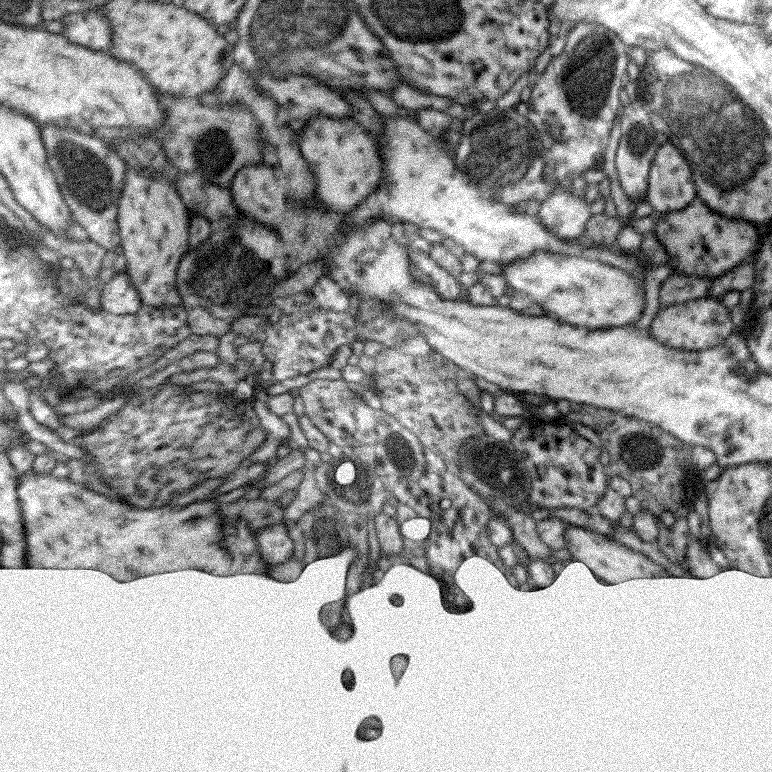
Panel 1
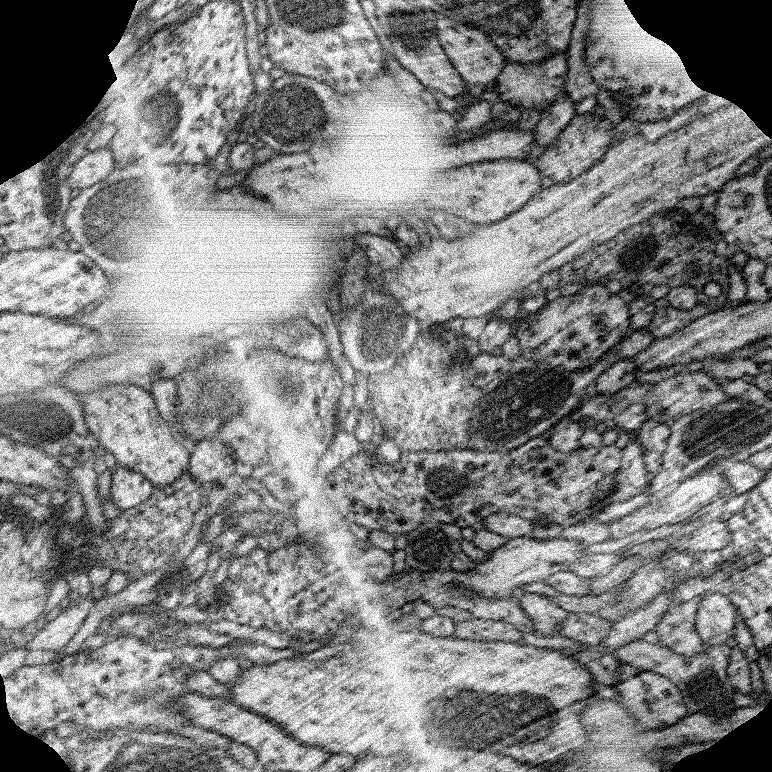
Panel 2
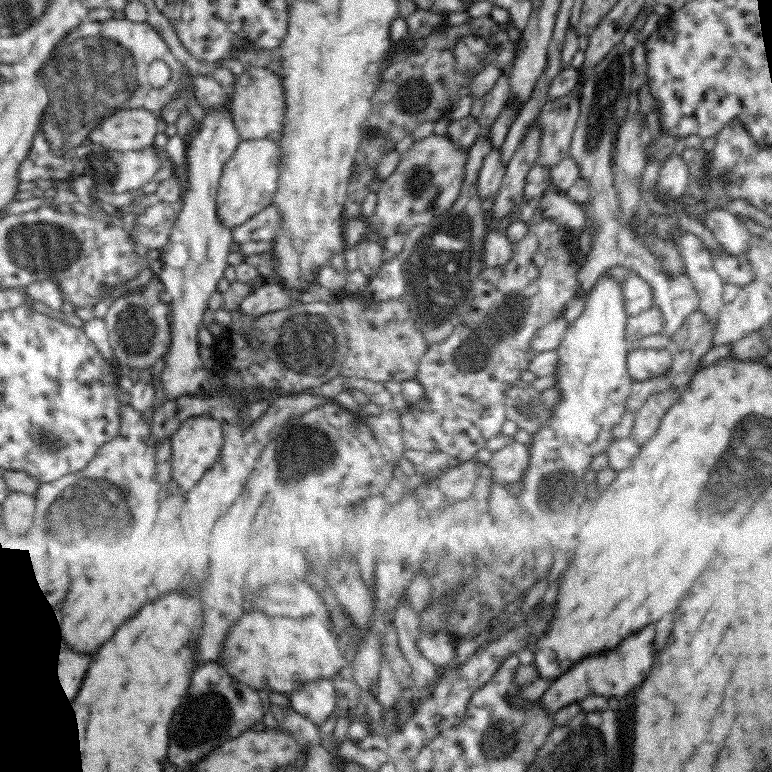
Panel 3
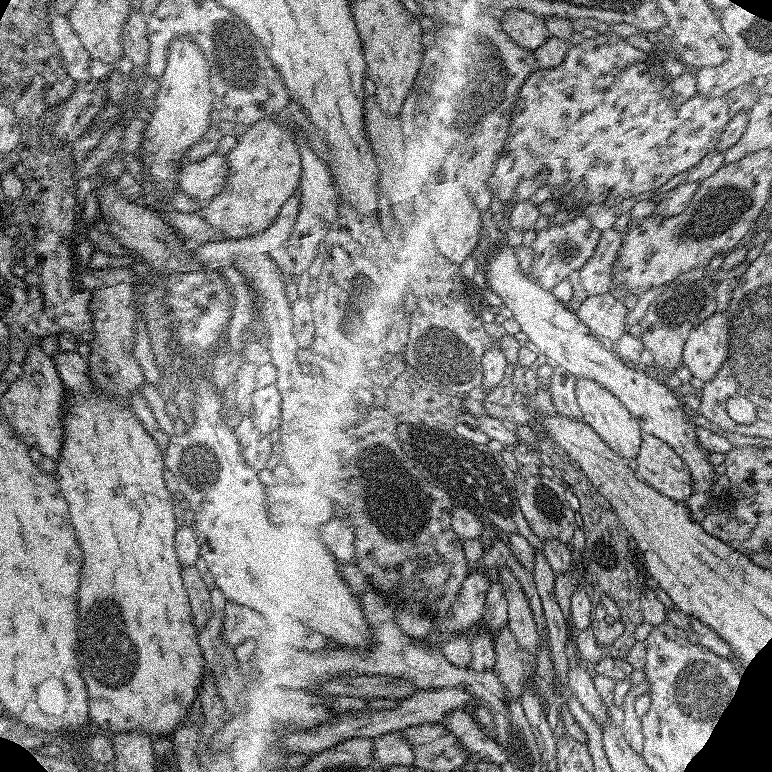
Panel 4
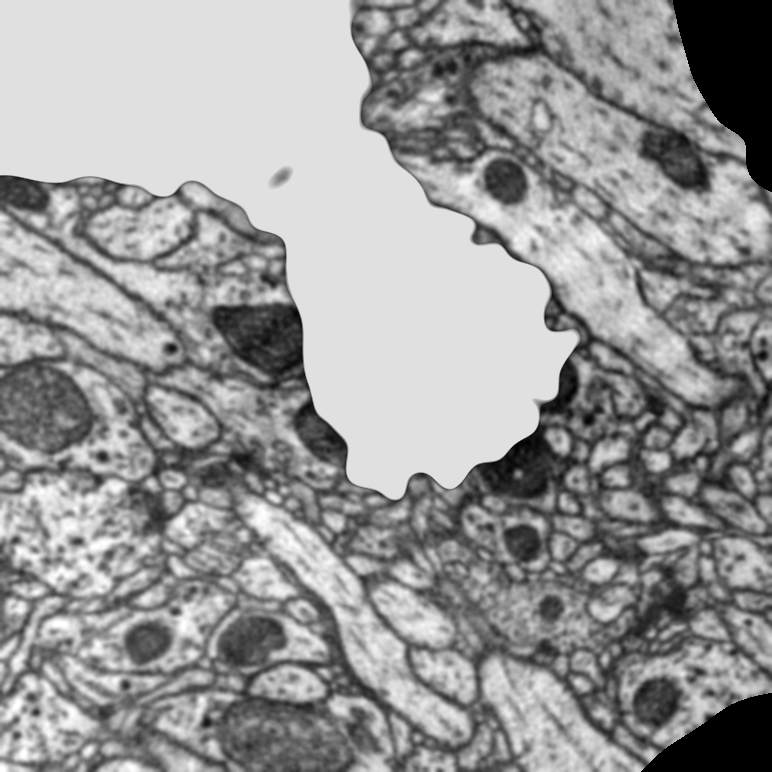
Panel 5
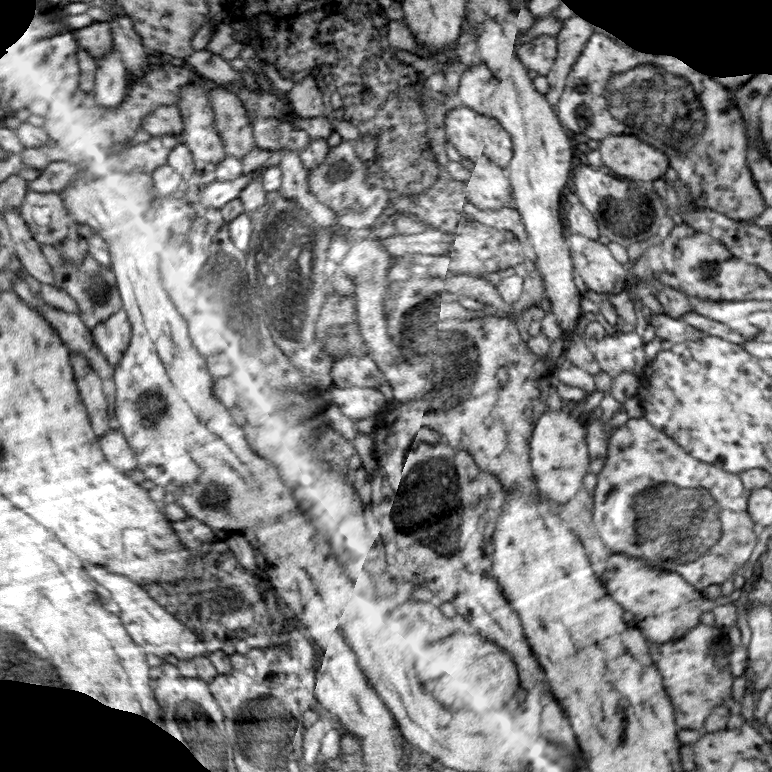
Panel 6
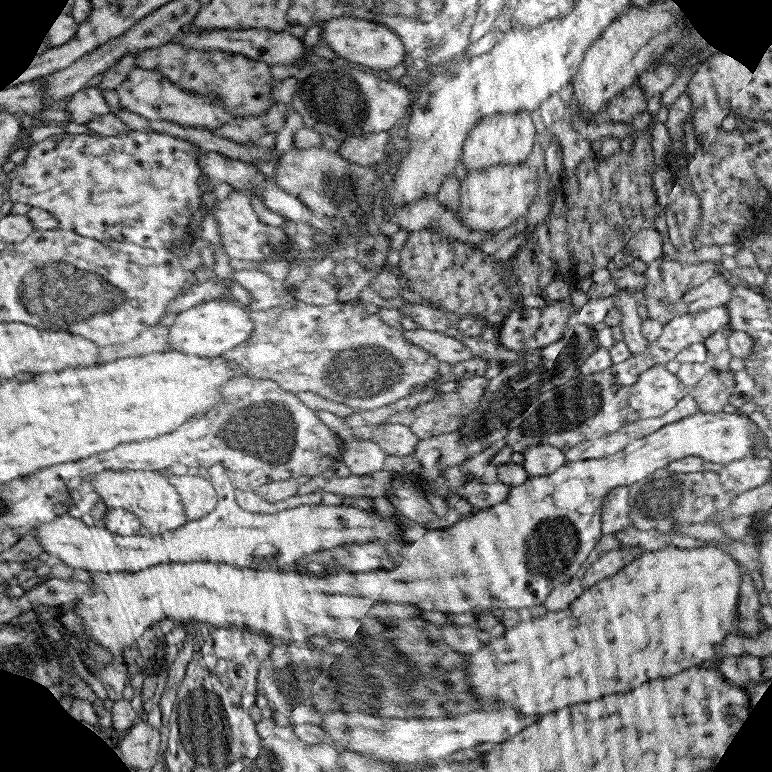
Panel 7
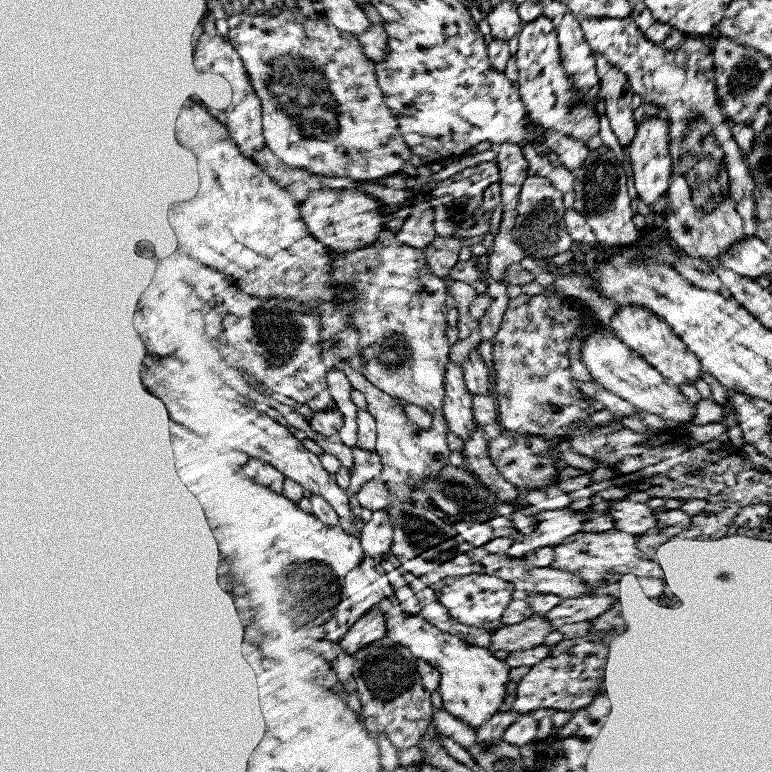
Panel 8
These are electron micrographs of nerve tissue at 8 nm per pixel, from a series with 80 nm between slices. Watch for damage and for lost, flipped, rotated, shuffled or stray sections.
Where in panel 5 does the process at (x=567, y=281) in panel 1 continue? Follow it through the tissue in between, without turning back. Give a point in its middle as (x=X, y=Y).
(x=417, y=618)

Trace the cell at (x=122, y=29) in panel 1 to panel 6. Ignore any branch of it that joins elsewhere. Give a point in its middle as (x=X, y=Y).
(x=671, y=610)

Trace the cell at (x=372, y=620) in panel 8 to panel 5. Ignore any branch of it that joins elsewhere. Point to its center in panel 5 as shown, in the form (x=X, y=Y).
(x=659, y=286)

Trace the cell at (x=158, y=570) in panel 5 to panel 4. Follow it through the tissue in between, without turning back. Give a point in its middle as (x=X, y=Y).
(x=705, y=167)

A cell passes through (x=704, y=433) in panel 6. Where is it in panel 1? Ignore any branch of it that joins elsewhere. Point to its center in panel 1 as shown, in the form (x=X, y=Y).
(x=467, y=35)

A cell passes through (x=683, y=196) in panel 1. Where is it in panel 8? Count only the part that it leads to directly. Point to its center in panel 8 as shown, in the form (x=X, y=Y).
(x=649, y=151)

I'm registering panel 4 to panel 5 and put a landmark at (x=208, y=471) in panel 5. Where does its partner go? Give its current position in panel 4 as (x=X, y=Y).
(x=497, y=259)

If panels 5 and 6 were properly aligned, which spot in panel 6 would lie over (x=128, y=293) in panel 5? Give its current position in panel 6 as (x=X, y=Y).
(x=519, y=604)

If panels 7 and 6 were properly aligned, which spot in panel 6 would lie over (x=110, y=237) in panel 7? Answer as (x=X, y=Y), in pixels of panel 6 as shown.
(x=690, y=446)

